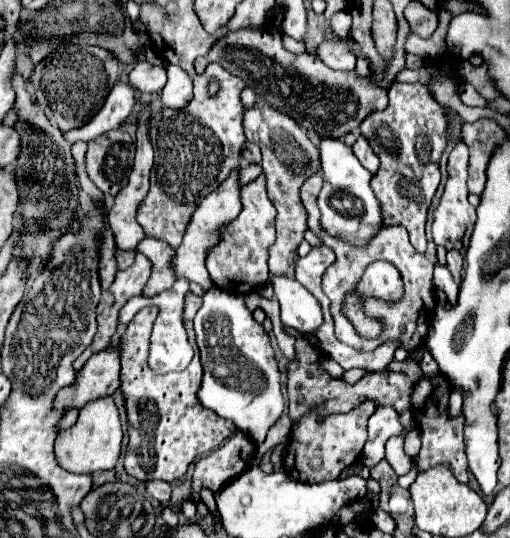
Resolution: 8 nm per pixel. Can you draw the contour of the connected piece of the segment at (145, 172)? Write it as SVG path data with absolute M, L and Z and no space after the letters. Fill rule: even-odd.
M145 108L139 116L139 126L137 126L137 154L135 154L135 164L133 164L133 172L129 176L129 184L117 194L115 198L115 204L109 212L109 226L113 230L113 236L115 236L115 244L119 250L135 250L137 244L145 238L141 226L137 224L137 210L143 202L143 198L147 196L149 192L149 174L151 174L151 168L153 168L153 148L151 148L151 140L149 140L149 114L151 110Z

